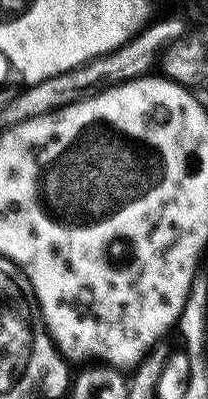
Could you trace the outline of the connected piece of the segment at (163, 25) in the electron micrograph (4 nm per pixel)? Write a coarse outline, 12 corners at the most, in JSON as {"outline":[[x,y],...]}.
{"outline":[[148,23],[120,48],[45,78],[45,111],[152,71],[157,53],[185,32]]}

